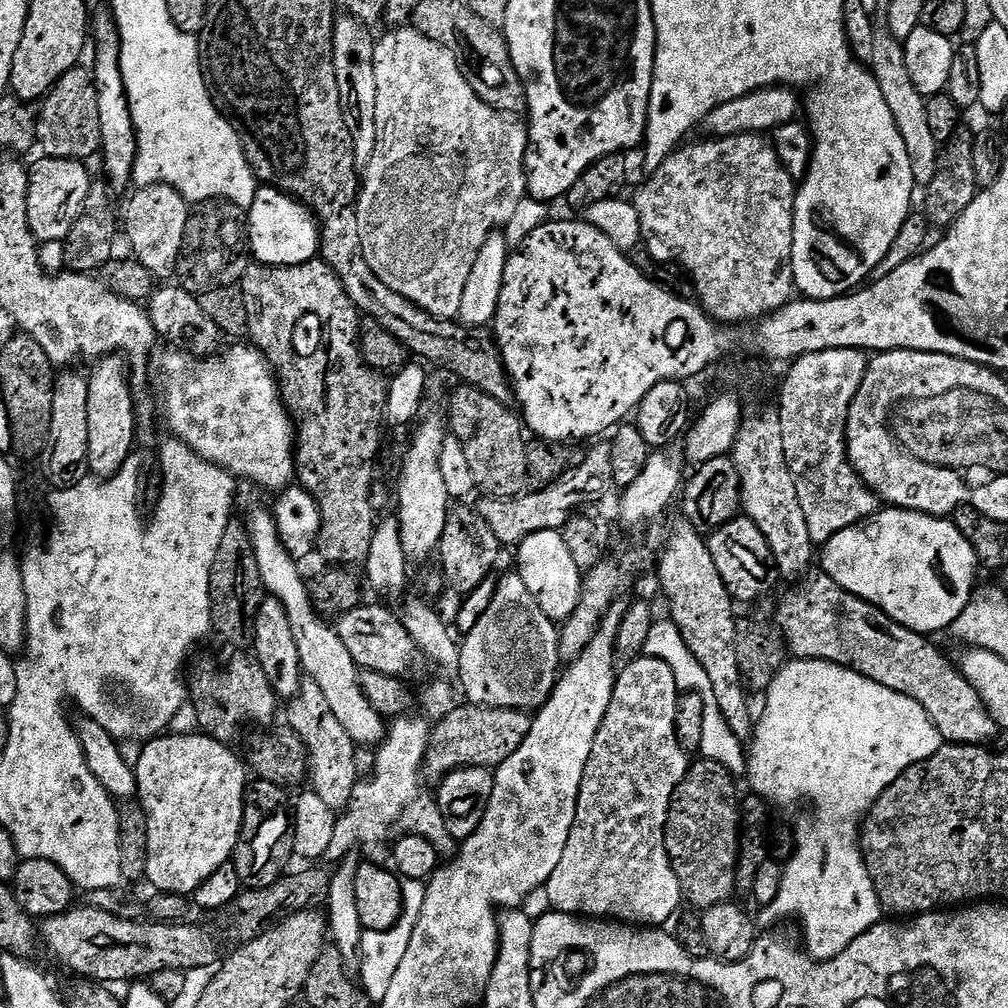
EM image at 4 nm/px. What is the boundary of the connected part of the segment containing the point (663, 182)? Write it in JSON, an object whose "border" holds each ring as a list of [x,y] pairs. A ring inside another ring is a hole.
{"border":[[[743,132],[737,136],[717,136],[703,139],[698,141],[697,144],[685,143],[677,148],[675,152],[671,152],[649,175],[652,177],[641,186],[640,193],[634,196],[634,203],[640,219],[642,244],[656,260],[681,264],[692,283],[696,285],[699,307],[703,308],[713,320],[724,326],[755,322],[769,316],[771,312],[777,312],[781,306],[789,303],[794,296],[792,231],[794,230],[794,206],[796,205],[798,184],[797,181],[790,178],[790,174],[786,174],[786,170],[782,170],[782,162],[778,162],[775,147],[769,141],[767,144],[764,141],[767,139],[763,135],[754,132]]]}

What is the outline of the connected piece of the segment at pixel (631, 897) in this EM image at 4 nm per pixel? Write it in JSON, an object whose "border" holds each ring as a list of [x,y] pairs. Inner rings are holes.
{"border":[[[643,654],[629,659],[625,664],[628,665],[625,668],[623,665],[619,669],[614,694],[610,698],[610,710],[606,710],[606,718],[602,718],[602,726],[594,738],[594,750],[590,750],[590,758],[586,762],[586,770],[582,774],[582,782],[578,790],[578,806],[574,814],[574,826],[570,830],[566,850],[562,850],[562,858],[559,860],[554,874],[550,874],[546,887],[552,908],[557,912],[565,912],[581,918],[607,918],[613,922],[623,922],[633,926],[664,926],[664,923],[675,914],[676,907],[682,904],[680,883],[672,869],[672,860],[666,854],[664,827],[674,790],[678,786],[678,782],[682,782],[682,778],[688,773],[690,756],[678,742],[674,730],[678,682],[674,678],[674,672],[670,670],[670,666],[666,666],[666,662],[662,662],[658,658]]]}

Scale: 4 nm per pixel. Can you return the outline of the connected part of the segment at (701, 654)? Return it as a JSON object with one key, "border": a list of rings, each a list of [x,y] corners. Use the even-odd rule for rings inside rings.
{"border":[[[678,518],[671,526],[669,541],[656,566],[657,574],[659,589],[669,602],[669,619],[678,626],[686,646],[706,671],[707,687],[712,689],[727,725],[740,741],[749,741],[754,731],[754,714],[748,708],[750,698],[738,666],[734,601],[716,570],[707,539],[685,518]]]}

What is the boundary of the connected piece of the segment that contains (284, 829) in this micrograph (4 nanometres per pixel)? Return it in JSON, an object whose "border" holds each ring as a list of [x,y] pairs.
{"border":[[[259,778],[253,779],[244,792],[242,830],[230,862],[238,870],[245,889],[270,886],[285,874],[287,864],[294,860],[294,812],[288,795],[280,785]]]}

